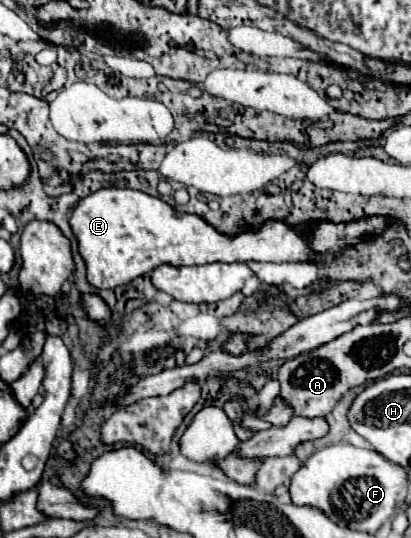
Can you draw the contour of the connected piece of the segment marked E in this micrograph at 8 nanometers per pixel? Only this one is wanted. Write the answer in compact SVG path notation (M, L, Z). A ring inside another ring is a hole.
M102 188L88 198L84 198L76 210L72 212L70 226L78 238L80 254L86 260L88 268L88 282L96 286L98 290L102 288L116 288L122 284L132 282L132 278L138 278L140 274L146 274L154 270L160 264L172 264L172 266L192 266L192 264L210 264L210 262L306 262L314 258L314 254L340 254L344 248L356 246L360 242L368 242L378 238L388 226L394 224L394 218L390 216L364 216L352 222L312 222L310 232L300 232L298 228L282 222L282 220L266 220L264 226L254 228L254 230L244 230L238 232L236 236L228 236L218 232L212 224L208 224L204 218L196 214L186 214L186 212L176 212L172 206L168 206L160 198L152 198L144 192L130 190L130 188Z

